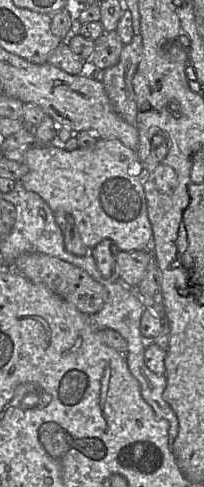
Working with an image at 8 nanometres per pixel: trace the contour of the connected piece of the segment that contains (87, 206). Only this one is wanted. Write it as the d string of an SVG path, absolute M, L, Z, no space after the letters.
M98 139L89 148L78 147L68 151L52 144L27 148L23 161L28 172L20 180L23 186L37 193L53 212L64 212L71 216L81 240L89 249L104 239L109 239L121 251L149 250L153 253L153 230L147 213L147 202L143 190L143 167L137 152L118 139Z

